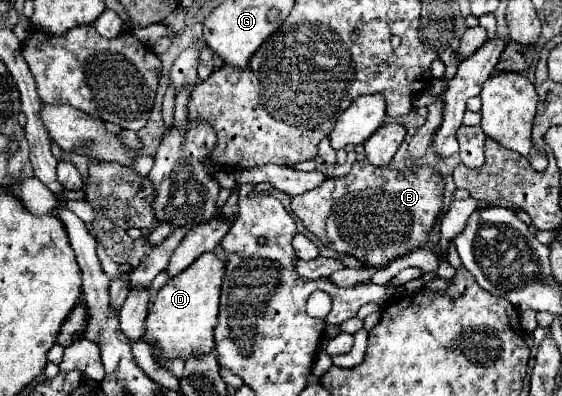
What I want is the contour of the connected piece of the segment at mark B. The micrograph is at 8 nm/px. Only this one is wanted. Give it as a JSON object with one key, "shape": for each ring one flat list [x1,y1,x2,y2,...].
{"shape":[[363,163,363,169,357,169,345,177,325,179,319,187,303,195,295,195,291,199,291,209,303,221,303,225,313,235,317,235,325,245,333,247,335,251,355,255,365,265,381,269,393,257,423,247,423,243,429,237,431,225,439,215,441,199,443,199,443,179,431,167,413,167,397,171,391,167,373,167,371,163]]}

